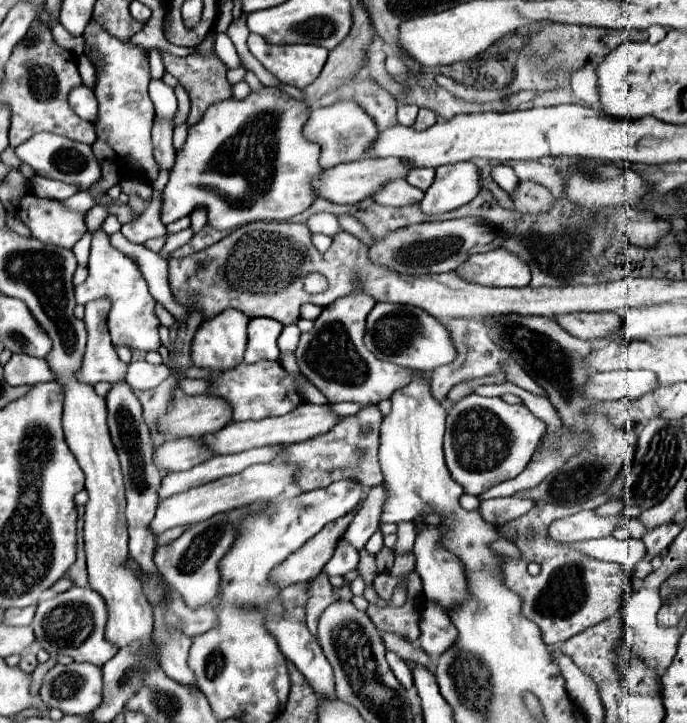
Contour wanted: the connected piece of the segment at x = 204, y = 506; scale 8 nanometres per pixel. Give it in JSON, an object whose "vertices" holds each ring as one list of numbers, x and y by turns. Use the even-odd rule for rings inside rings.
{"vertices":[[261,463,261,465,247,467,245,471,241,471,237,475,221,477,221,479,215,479,201,487,193,487,189,491,177,493,169,499,161,499,157,505,157,513,155,513,153,521,149,523,149,531,155,537,159,537,161,533,165,533,167,529,177,527,177,525,195,525,217,513,225,513,225,511,231,511,237,507,247,507,247,505,259,503,259,501,271,501,281,495,283,487,293,483,293,473,295,473,295,469,291,465]]}

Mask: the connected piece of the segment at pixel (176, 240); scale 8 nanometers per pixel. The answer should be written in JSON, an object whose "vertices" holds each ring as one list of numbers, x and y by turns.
{"vertices":[[190,227,184,229,175,234,169,234,167,237,167,241,160,251,160,255,164,258,168,258,169,254,185,245,193,236,193,231]]}

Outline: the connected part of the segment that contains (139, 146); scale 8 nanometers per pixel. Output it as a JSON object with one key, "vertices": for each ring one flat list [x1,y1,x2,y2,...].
{"vertices":[[91,19,85,27,83,39,91,53,91,63,95,65,95,97,99,101,99,113,95,119,97,141,93,143,93,153,97,161,121,161,135,171,143,171,145,181,153,183,159,175,159,165,153,157,151,145,151,125,155,119,153,103,147,95,149,85,149,57,147,51,129,41,121,41,107,33,107,29]]}

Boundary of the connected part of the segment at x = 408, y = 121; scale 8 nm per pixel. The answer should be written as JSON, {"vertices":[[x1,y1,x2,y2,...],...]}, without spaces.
{"vertices":[[401,105,397,111,397,121,401,125,413,125,417,119,417,111,419,111,419,107,415,107,415,105]]}

